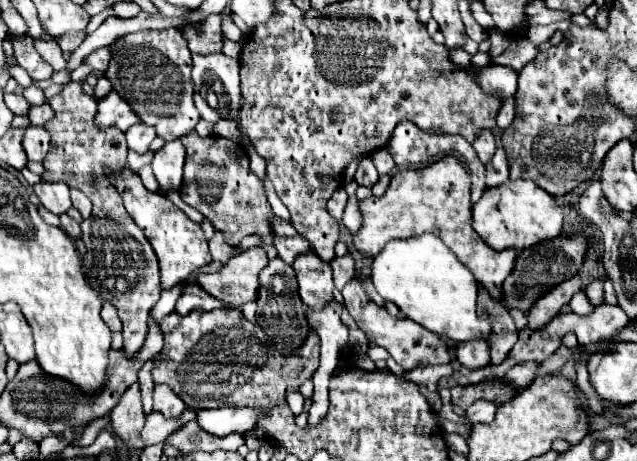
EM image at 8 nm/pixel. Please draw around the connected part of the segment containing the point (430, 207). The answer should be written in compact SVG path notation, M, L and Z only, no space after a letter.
M446 156L422 170L398 170L392 178L394 182L388 186L382 198L372 196L360 202L362 226L356 234L352 234L352 244L356 246L356 250L364 258L372 260L390 240L432 232L474 274L476 282L486 288L496 302L500 302L502 284L514 270L516 250L496 252L488 248L488 244L484 244L480 236L476 236L470 216L470 176L464 164L454 156Z

